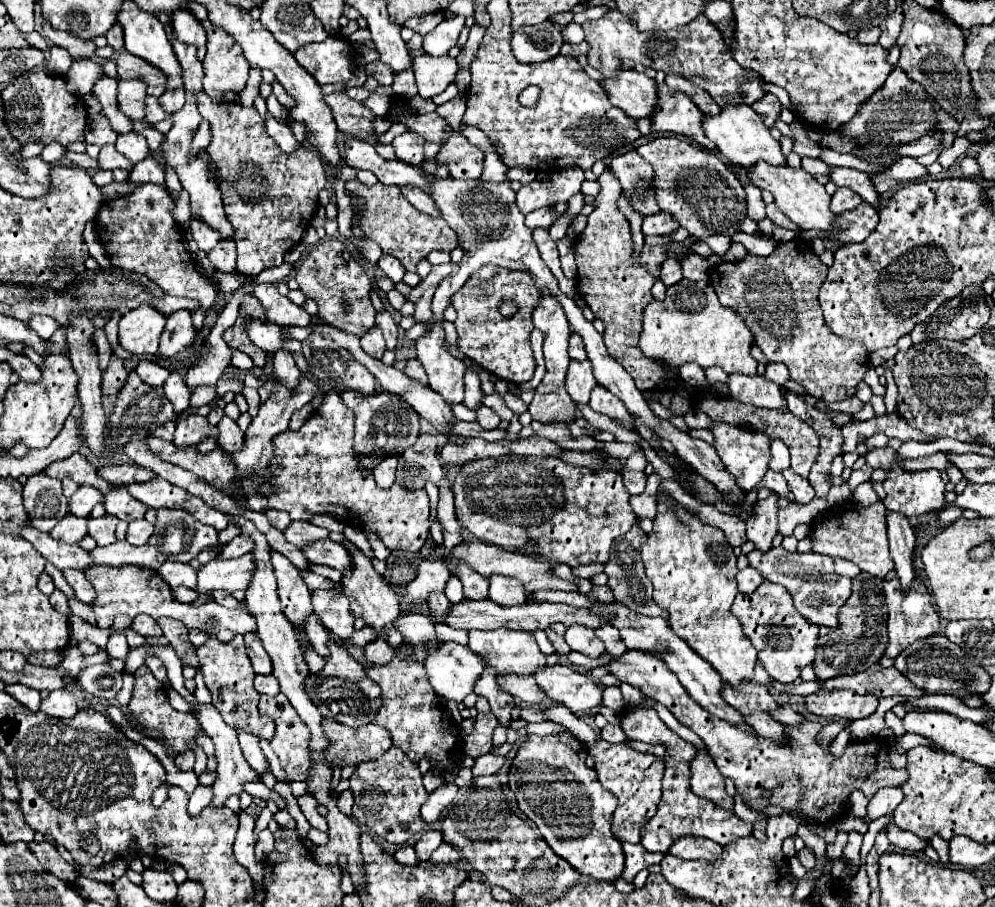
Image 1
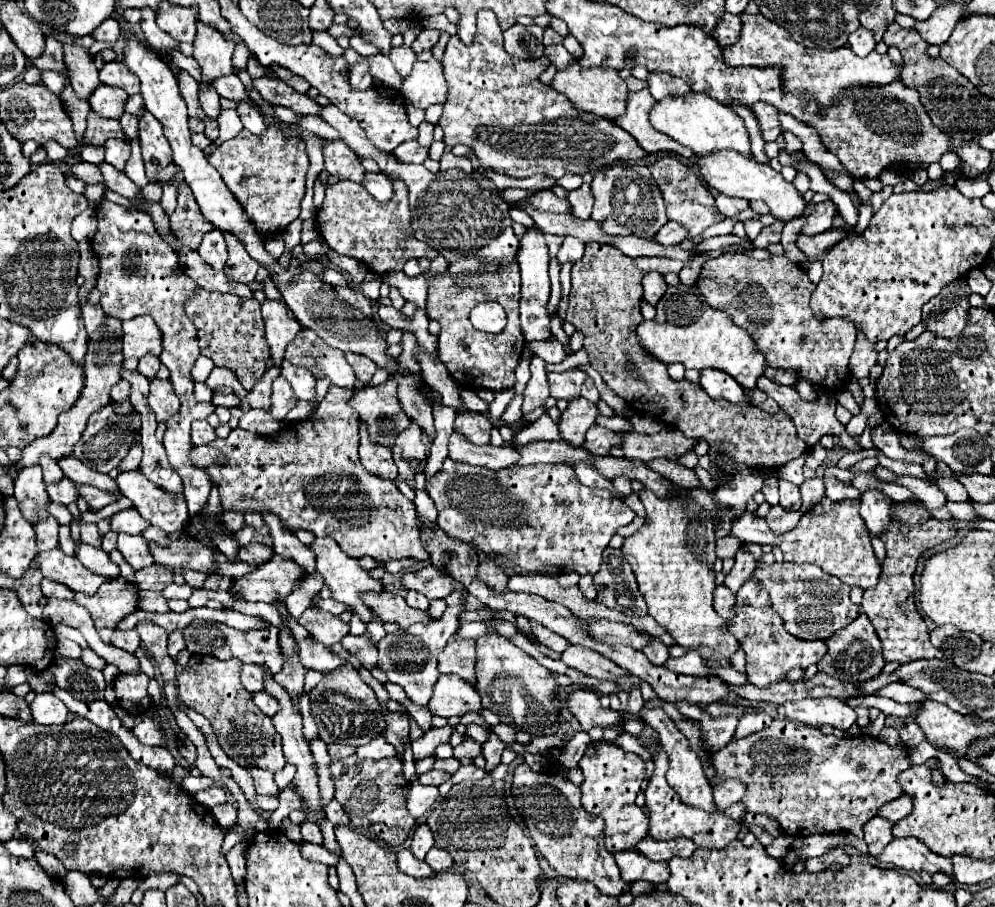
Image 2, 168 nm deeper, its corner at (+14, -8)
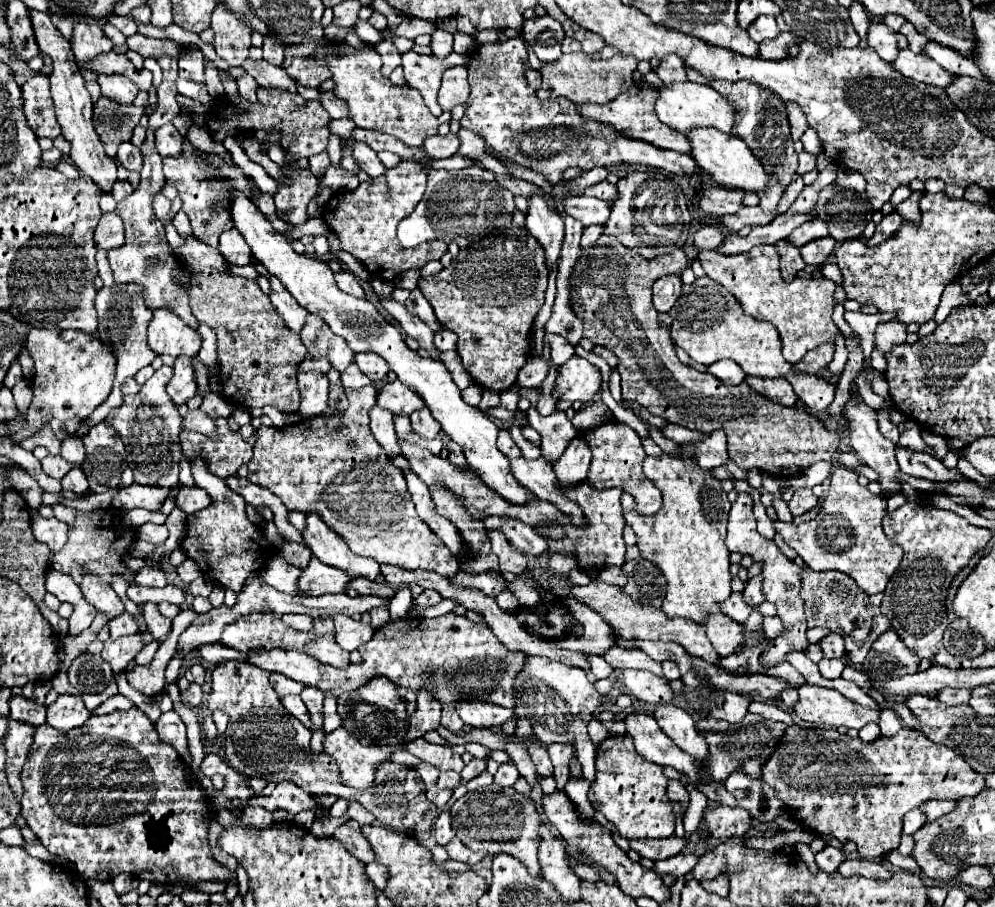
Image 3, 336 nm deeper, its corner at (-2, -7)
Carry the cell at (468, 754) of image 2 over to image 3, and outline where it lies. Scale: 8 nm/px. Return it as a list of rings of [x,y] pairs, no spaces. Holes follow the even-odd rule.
[[[472,759],[472,761],[462,769],[462,773],[460,773],[460,775],[462,775],[462,781],[468,783],[468,779],[480,775],[484,769],[486,769],[486,761],[484,761],[484,759]]]

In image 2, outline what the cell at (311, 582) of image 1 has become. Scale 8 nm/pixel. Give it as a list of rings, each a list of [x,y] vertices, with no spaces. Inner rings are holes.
[[[322,598],[320,604],[318,604],[318,608],[328,610],[328,612],[332,612],[332,614],[336,614],[336,616],[340,616],[340,614],[344,614],[344,612],[352,612],[350,608],[346,608],[346,604],[340,604],[340,602],[332,600],[332,598],[328,598],[328,600]]]

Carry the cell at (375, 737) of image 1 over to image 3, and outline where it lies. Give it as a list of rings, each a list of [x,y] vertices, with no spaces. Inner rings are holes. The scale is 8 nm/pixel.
[[[414,739],[414,743],[404,743],[404,749],[410,751],[412,755],[420,757],[422,761],[436,765],[442,771],[452,769],[452,771],[458,771],[460,773],[464,769],[462,757],[456,755],[454,751],[450,751],[444,745],[434,745],[434,743],[428,743],[424,739]]]

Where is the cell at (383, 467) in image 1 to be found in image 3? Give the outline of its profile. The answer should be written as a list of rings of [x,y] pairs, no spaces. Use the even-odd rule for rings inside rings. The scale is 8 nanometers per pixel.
[[[372,407],[370,411],[370,429],[374,439],[384,447],[386,455],[400,455],[400,443],[394,433],[394,415],[388,409]]]

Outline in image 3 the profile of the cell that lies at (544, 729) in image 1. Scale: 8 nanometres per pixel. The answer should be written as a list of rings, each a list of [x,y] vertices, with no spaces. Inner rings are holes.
[[[670,779],[666,791],[666,797],[670,801],[678,801],[682,805],[682,815],[686,811],[686,803],[688,803],[688,791],[680,785],[680,781]]]

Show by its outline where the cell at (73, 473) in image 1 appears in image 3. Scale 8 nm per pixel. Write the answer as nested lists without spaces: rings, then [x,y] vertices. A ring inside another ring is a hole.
[[[132,483],[130,487],[120,489],[120,501],[112,501],[112,505],[120,511],[130,511],[136,507],[158,511],[166,497],[168,497],[168,489],[164,487],[148,487],[148,485]]]

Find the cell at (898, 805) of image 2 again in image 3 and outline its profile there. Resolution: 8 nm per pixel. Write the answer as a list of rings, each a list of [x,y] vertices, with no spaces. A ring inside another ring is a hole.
[[[928,801],[928,803],[920,805],[920,811],[924,811],[928,821],[934,821],[934,819],[950,813],[954,807],[956,807],[954,801]]]

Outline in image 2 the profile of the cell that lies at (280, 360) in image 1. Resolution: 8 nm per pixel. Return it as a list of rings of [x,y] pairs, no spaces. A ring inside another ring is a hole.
[[[266,300],[262,304],[262,316],[266,324],[266,340],[270,344],[272,362],[280,366],[288,342],[296,336],[296,332],[302,330],[300,322],[292,316],[292,312],[288,312],[282,300]]]

